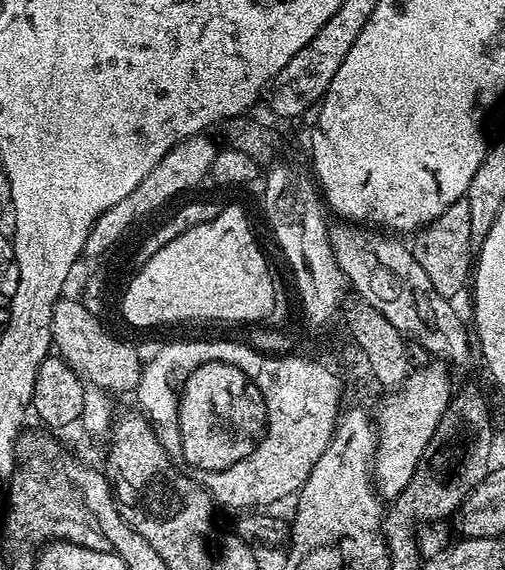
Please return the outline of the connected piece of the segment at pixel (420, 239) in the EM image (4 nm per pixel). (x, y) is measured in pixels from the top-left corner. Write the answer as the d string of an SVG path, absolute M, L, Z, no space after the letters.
M466 200L452 203L444 215L440 215L432 223L422 226L413 234L412 252L416 263L424 267L424 275L432 279L432 287L440 291L440 295L449 299L456 291L467 288L472 277L472 223L468 219L468 203Z

